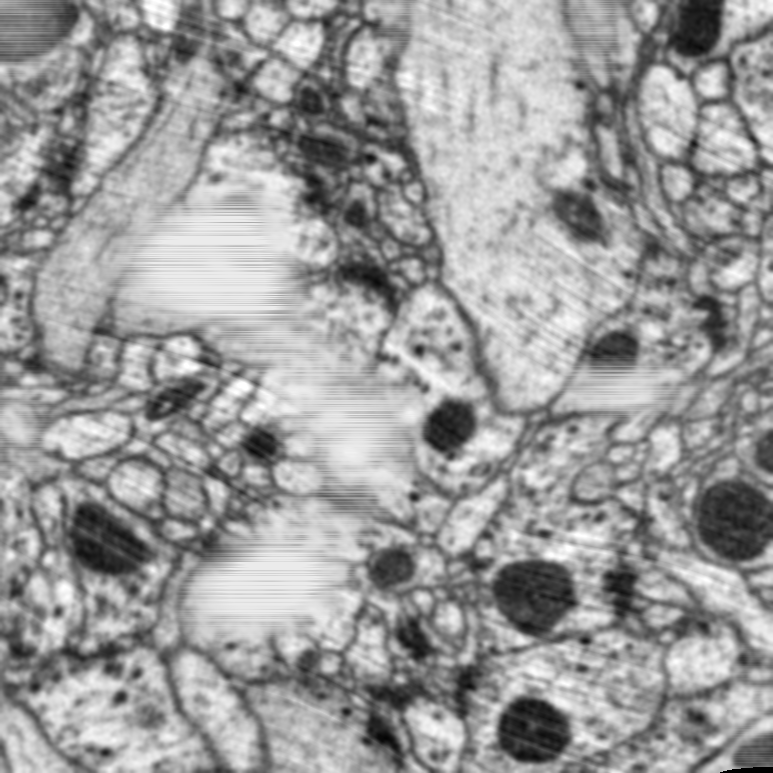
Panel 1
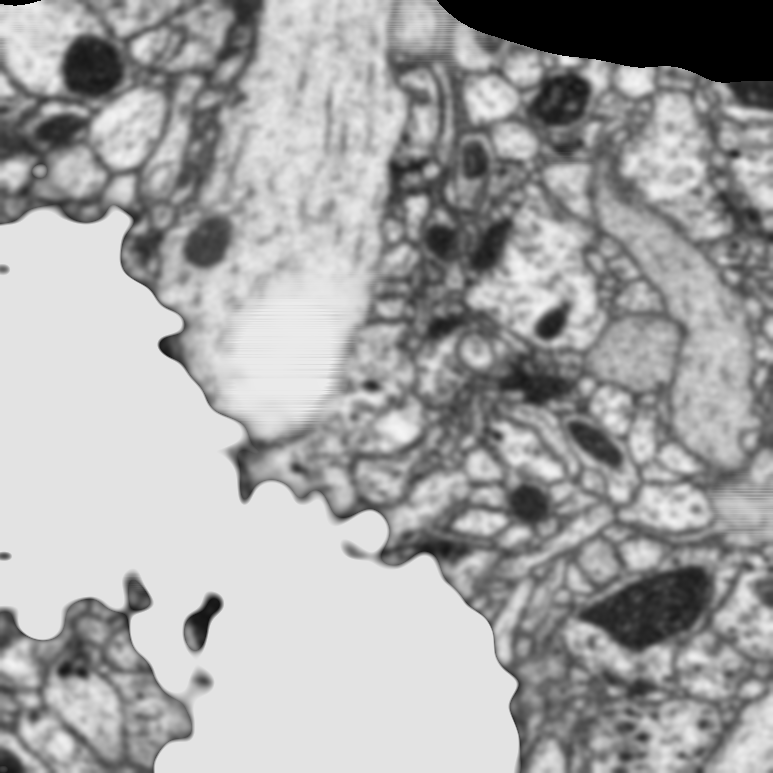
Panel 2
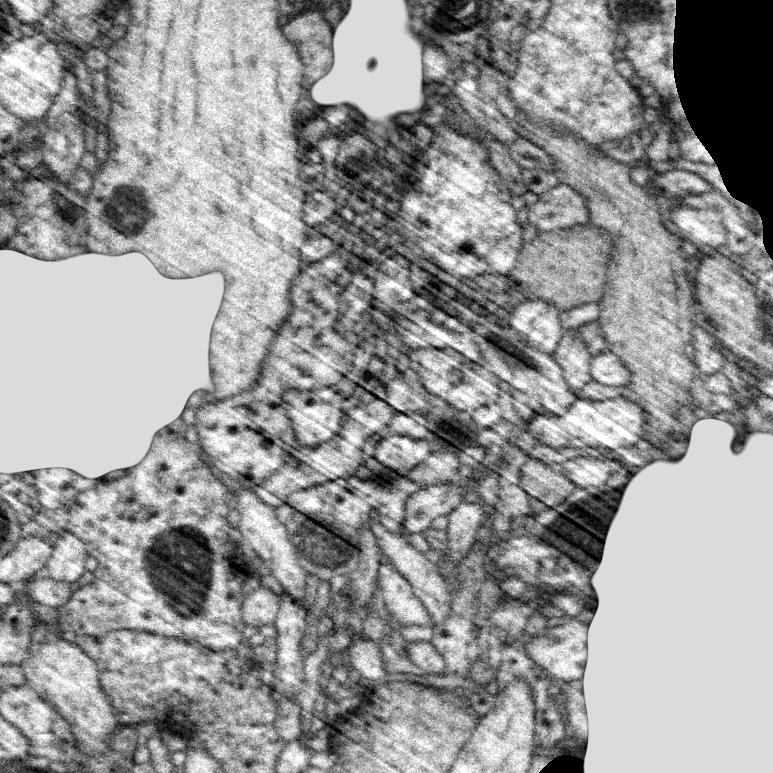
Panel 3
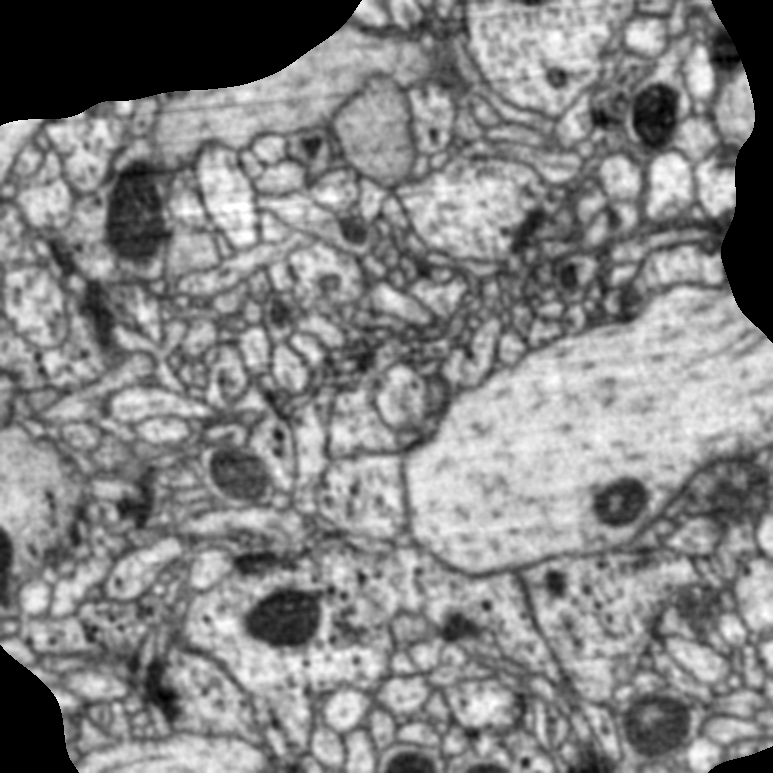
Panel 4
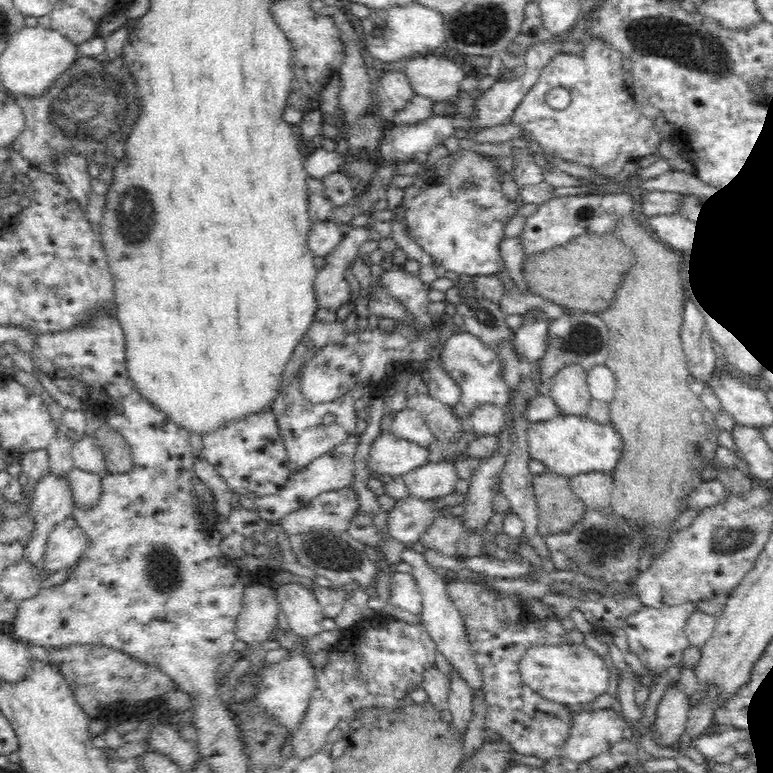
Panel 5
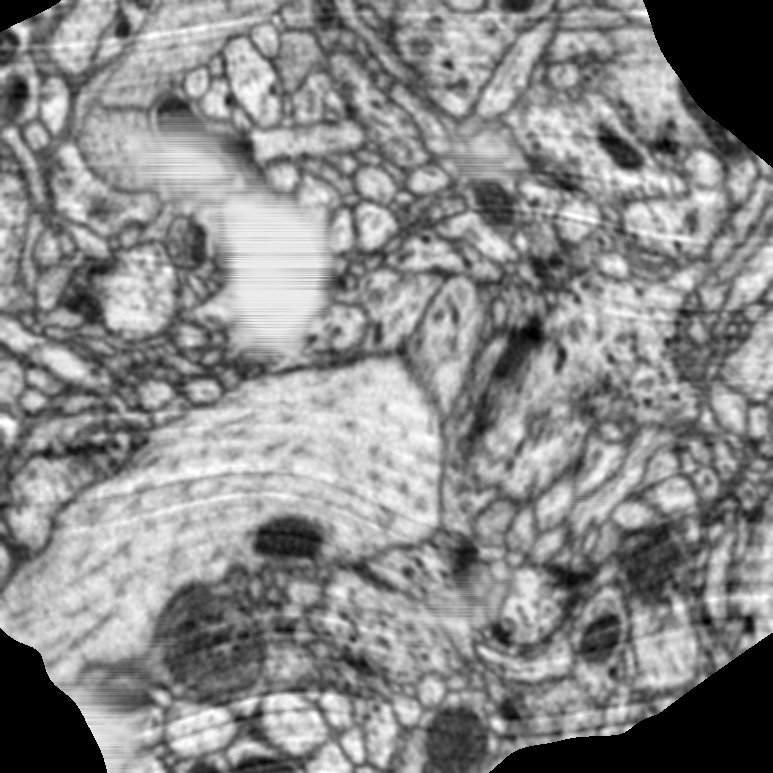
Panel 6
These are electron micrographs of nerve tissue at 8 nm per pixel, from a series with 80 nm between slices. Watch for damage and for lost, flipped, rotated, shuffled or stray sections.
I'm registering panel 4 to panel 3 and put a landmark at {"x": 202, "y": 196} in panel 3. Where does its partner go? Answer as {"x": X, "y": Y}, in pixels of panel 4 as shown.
{"x": 604, "y": 428}

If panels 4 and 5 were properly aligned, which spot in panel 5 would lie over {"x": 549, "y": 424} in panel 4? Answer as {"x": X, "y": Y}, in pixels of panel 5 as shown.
{"x": 238, "y": 240}

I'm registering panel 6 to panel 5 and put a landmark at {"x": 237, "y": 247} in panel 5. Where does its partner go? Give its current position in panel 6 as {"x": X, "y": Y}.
{"x": 255, "y": 449}

